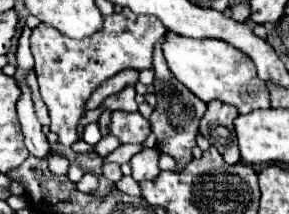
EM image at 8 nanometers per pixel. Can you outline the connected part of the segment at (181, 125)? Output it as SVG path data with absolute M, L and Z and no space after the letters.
M158 41L154 49L154 89L156 89L156 107L150 115L150 125L156 135L156 147L162 153L168 153L170 157L176 159L176 169L182 171L190 161L192 161L192 147L196 147L196 135L198 135L198 121L202 119L206 111L206 103L194 97L170 71L162 55L162 41Z

